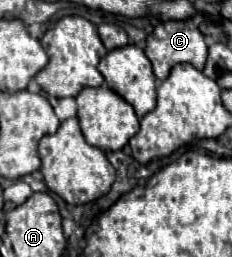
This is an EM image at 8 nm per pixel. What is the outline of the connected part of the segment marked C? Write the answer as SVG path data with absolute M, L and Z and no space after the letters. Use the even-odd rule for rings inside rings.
M193 18L185 20L159 20L157 26L153 28L153 34L145 42L145 54L153 64L153 72L159 80L165 80L169 70L179 64L179 62L189 62L197 70L203 70L205 60L207 60L207 44L203 40L201 30L195 26Z

